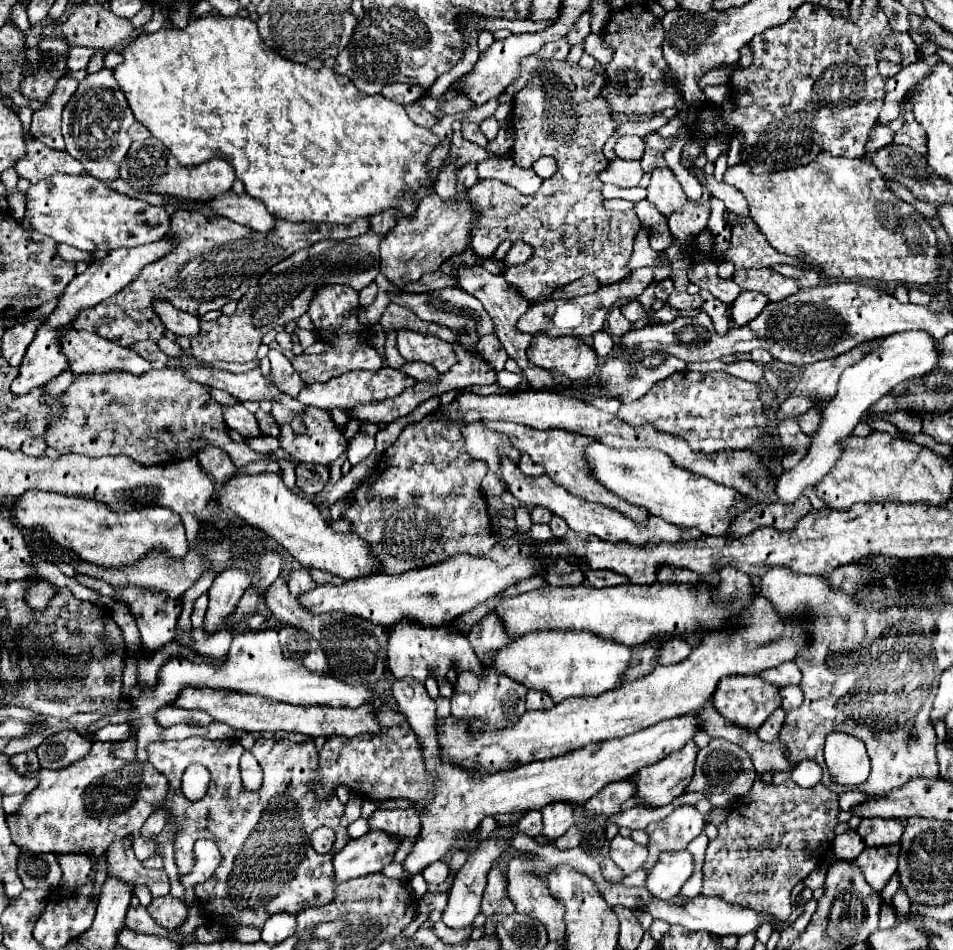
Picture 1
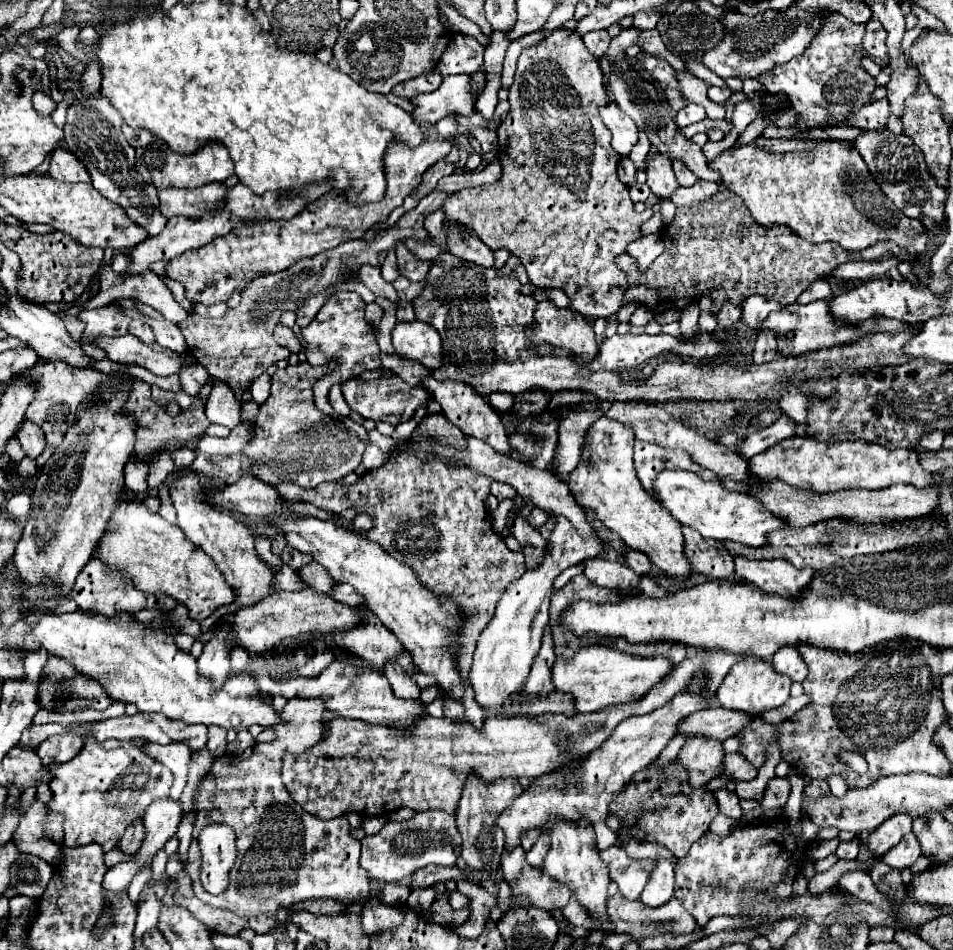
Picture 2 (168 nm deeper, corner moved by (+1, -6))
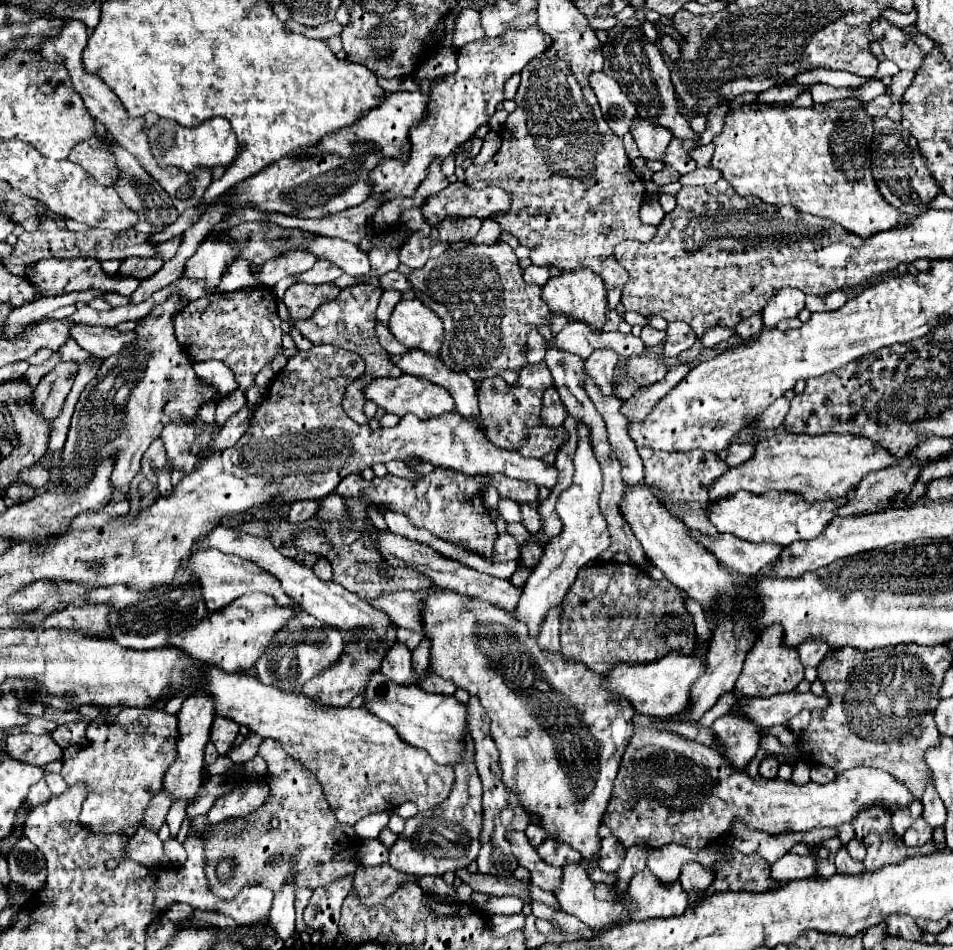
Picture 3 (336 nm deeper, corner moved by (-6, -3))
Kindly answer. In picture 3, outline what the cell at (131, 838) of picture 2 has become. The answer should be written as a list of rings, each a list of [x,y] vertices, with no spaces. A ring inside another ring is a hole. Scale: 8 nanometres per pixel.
[[[161,789],[151,801],[149,801],[149,807],[145,811],[145,819],[143,823],[151,829],[159,829],[167,817],[167,811],[171,807],[173,799],[169,799],[169,795],[165,795],[165,789]]]

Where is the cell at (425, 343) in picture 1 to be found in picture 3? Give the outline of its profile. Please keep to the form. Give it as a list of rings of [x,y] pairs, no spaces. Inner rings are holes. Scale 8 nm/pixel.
[[[401,299],[391,317],[389,329],[405,347],[417,347],[437,355],[443,345],[443,323],[419,299]]]

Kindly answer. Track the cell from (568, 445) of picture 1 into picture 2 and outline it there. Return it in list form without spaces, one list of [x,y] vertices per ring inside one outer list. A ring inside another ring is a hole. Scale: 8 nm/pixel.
[[[598,418],[586,430],[582,446],[582,452],[590,454],[590,462],[580,460],[578,466],[564,478],[564,482],[570,486],[576,502],[582,508],[592,510],[606,528],[618,532],[626,546],[644,552],[664,576],[682,582],[692,572],[690,564],[684,558],[682,526],[642,488],[634,472],[632,448],[634,434],[630,428],[626,430],[626,426],[620,422]]]

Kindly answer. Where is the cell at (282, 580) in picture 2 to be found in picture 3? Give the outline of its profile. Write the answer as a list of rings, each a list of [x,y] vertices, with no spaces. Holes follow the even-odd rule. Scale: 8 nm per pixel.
[[[219,525],[215,527],[215,531],[211,531],[211,535],[203,541],[199,541],[193,551],[197,551],[197,547],[213,547],[213,549],[219,549],[221,553],[227,553],[227,555],[237,555],[241,559],[247,559],[255,565],[259,565],[261,569],[269,571],[271,575],[275,575],[279,581],[281,581],[281,587],[283,591],[293,597],[305,611],[309,611],[311,615],[315,615],[321,623],[329,625],[329,627],[337,627],[341,631],[357,631],[357,629],[371,629],[371,631],[377,631],[379,635],[385,635],[387,629],[391,627],[391,619],[379,611],[379,609],[373,609],[369,603],[365,603],[363,599],[359,599],[357,595],[345,591],[343,587],[339,587],[337,583],[333,581],[321,581],[313,569],[305,567],[303,563],[297,563],[295,559],[289,559],[289,557],[283,557],[269,539],[263,539],[263,537],[253,537],[253,535],[247,535],[247,533],[239,533],[231,527],[225,527],[225,525]]]

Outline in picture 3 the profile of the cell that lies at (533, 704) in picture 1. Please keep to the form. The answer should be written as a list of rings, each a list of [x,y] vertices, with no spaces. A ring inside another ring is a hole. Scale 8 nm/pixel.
[[[555,607],[545,617],[545,623],[541,625],[541,631],[537,635],[541,649],[559,649],[559,645],[557,645],[559,643],[559,625],[561,625],[559,619],[561,619],[561,607]]]

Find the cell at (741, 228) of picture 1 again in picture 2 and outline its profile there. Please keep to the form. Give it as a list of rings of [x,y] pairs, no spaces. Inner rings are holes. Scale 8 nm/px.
[[[722,188],[710,202],[702,206],[696,204],[686,210],[678,210],[672,224],[660,230],[664,242],[664,252],[650,264],[642,274],[634,260],[628,254],[618,256],[618,266],[628,274],[628,290],[624,304],[628,300],[638,300],[652,312],[666,312],[668,308],[682,310],[692,300],[712,292],[714,306],[712,312],[718,312],[724,300],[742,304],[748,296],[760,294],[776,300],[780,306],[794,304],[796,298],[820,278],[828,278],[832,270],[852,260],[876,260],[884,252],[892,252],[898,258],[908,258],[894,242],[878,242],[858,254],[842,250],[834,242],[810,244],[786,226],[764,228],[754,222],[752,214],[744,208],[742,200]]]

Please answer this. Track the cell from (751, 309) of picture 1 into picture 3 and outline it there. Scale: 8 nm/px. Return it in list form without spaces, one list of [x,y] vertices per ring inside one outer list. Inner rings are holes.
[[[793,287],[781,289],[763,309],[763,325],[775,327],[781,319],[793,319],[805,309],[805,293]]]

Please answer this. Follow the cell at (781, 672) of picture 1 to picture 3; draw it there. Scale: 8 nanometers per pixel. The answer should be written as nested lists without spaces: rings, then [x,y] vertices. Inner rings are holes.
[[[801,643],[799,657],[805,667],[809,667],[809,665],[817,667],[829,651],[831,651],[831,647],[825,647],[825,643]]]

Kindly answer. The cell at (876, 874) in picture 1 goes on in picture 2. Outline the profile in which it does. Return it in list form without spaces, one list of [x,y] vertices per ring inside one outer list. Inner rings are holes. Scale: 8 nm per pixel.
[[[906,834],[906,838],[902,838],[902,842],[898,846],[894,846],[894,850],[888,850],[882,856],[882,862],[888,864],[890,868],[896,870],[904,870],[908,866],[912,866],[920,856],[920,844],[916,840],[914,834]]]

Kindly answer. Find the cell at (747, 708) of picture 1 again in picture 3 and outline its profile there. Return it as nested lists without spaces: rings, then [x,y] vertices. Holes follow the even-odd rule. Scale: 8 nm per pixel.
[[[763,629],[755,647],[747,653],[743,671],[735,683],[735,691],[745,697],[771,697],[777,693],[793,691],[803,681],[803,667],[797,659],[797,647],[785,647],[781,643],[781,629]]]

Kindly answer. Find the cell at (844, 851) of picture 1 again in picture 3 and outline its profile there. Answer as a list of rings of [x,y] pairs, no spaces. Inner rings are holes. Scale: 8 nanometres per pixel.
[[[853,839],[853,841],[849,841],[845,847],[847,847],[847,851],[849,851],[849,855],[851,855],[853,859],[857,859],[857,861],[863,861],[863,859],[865,859],[865,847],[863,847],[861,841]]]

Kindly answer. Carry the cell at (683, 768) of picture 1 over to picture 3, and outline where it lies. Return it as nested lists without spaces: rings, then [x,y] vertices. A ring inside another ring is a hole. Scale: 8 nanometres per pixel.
[[[729,713],[713,723],[713,731],[727,749],[725,757],[735,767],[747,767],[755,757],[763,735],[763,727],[753,727],[753,723],[745,723],[745,719],[733,719]]]

